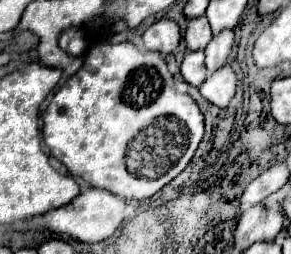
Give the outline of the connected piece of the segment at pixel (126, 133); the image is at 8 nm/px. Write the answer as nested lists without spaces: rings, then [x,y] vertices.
[[[100,42],[92,46],[82,68],[54,94],[42,120],[44,140],[52,156],[60,160],[72,176],[82,178],[94,188],[134,200],[146,200],[174,180],[188,166],[204,136],[204,116],[188,94],[176,90],[164,56],[160,52],[140,52],[130,42]]]

